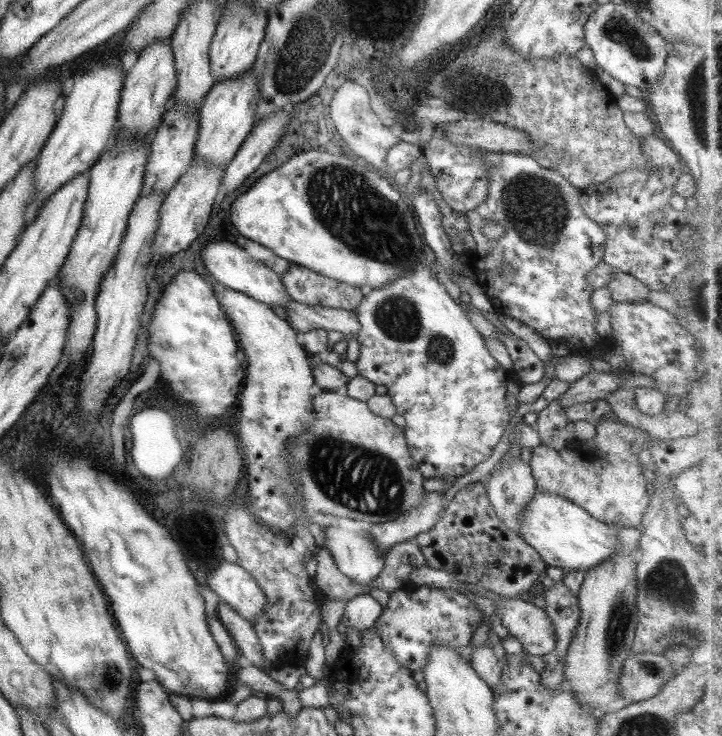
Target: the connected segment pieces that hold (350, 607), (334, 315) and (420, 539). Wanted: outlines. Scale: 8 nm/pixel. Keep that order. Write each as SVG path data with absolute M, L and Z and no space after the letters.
M367 594L355 596L346 602L342 616L343 626L363 633L374 628L382 607Z
M289 300L283 308L286 321L297 334L309 330L324 329L335 331L342 335L354 336L359 331L359 321L353 311L330 309L319 305L307 306Z
M466 484L447 504L441 519L430 530L413 539L426 561L426 566L445 570L459 582L481 587L503 598L515 599L537 581L546 570L537 552L517 534L508 530L489 504L484 486Z

